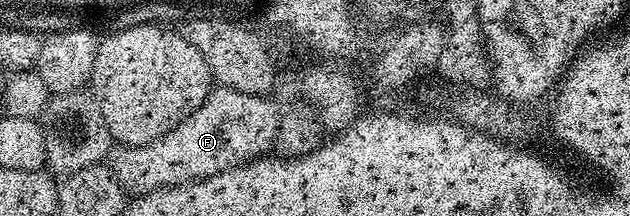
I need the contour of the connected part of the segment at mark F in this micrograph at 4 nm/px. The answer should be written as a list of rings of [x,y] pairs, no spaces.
[[[216,85],[201,108],[197,108],[193,116],[181,120],[177,128],[165,132],[165,136],[140,146],[112,145],[106,165],[131,196],[217,176],[217,172],[251,162],[274,147],[281,110],[271,100],[261,94],[237,92],[228,86]]]

